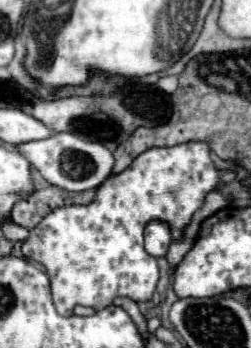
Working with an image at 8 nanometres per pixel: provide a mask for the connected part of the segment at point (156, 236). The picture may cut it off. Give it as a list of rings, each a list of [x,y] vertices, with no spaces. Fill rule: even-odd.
[[[150,221],[144,231],[144,249],[154,257],[164,257],[172,242],[166,221]]]

